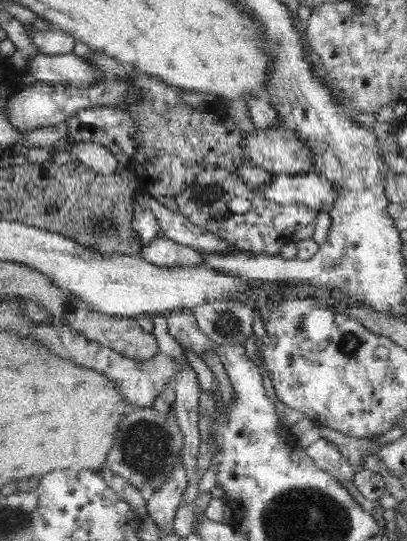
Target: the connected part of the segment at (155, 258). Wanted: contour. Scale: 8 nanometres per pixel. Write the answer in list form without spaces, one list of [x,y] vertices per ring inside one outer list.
[[[165,236],[156,237],[149,243],[146,243],[138,252],[138,256],[144,262],[149,262],[156,266],[194,266],[200,265],[202,253],[200,250],[178,244]]]

